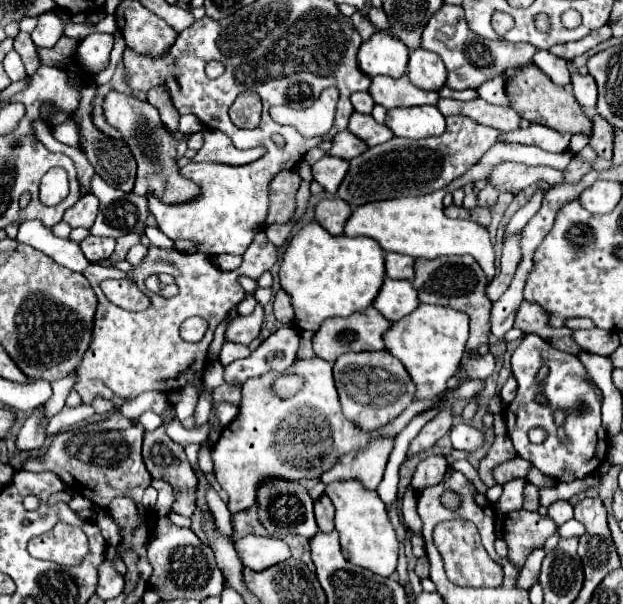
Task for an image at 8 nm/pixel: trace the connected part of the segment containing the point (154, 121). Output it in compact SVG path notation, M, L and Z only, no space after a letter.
M110 91L104 99L104 115L110 125L120 129L124 141L128 143L136 163L138 163L138 175L136 175L136 195L146 195L148 191L154 191L158 197L162 197L166 203L182 203L186 199L192 199L198 193L198 187L182 179L178 175L176 167L176 145L178 141L164 129L156 107L150 103L142 103L134 97Z

